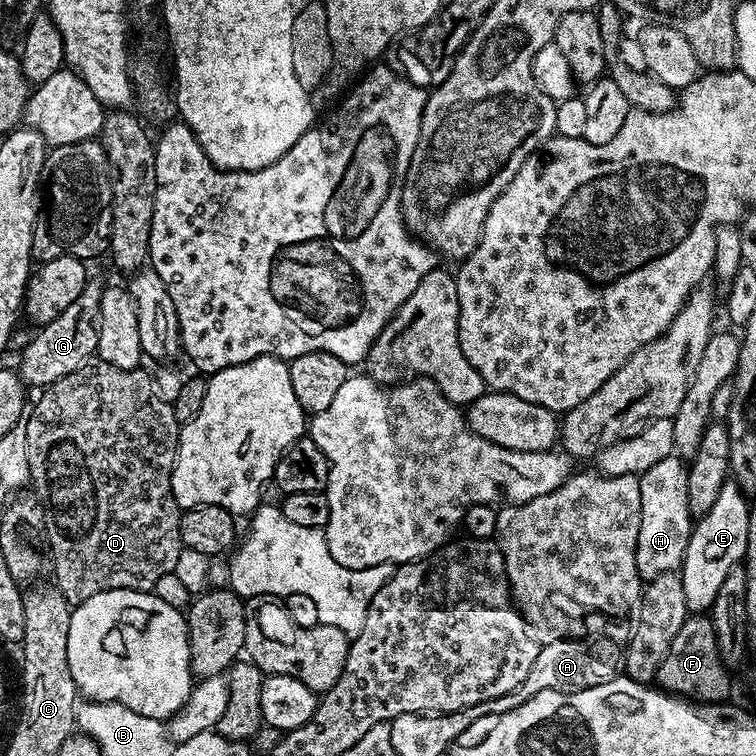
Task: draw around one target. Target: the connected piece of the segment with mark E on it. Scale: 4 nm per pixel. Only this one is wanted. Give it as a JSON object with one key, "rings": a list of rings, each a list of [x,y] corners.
{"rings":[[[735,482],[722,486],[710,514],[695,521],[686,546],[684,563],[678,573],[682,590],[686,590],[686,606],[689,613],[704,614],[714,602],[714,594],[722,587],[726,574],[743,561],[746,554],[746,522],[750,500]]]}

